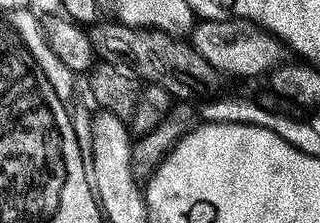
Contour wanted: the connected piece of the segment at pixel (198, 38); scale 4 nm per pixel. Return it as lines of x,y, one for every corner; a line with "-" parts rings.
230,17
220,23
203,21
193,32
193,45
213,69
217,69
224,77
231,75
235,79
259,79
270,76
271,72
282,67
288,58
288,48
276,39
270,31
264,31
256,23
249,23
246,19

